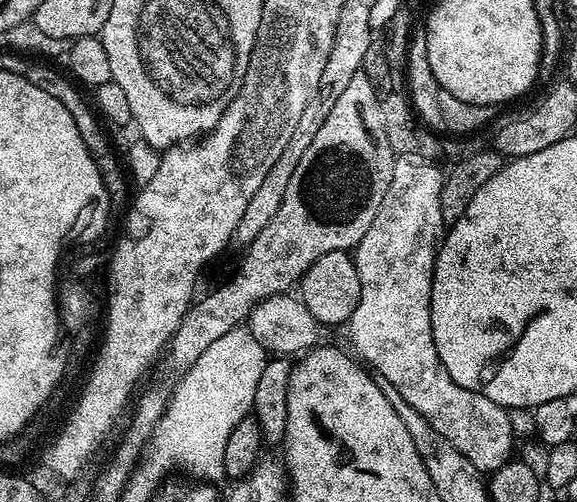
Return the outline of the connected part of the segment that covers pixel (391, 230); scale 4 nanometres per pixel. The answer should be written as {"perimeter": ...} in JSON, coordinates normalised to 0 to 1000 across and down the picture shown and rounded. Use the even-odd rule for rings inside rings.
{"perimeter":[[[685,315],[672,384],[666,384],[666,400],[659,400],[659,416],[652,432],[645,432],[645,448],[638,448],[638,464],[631,464],[610,500],[617,544],[624,552],[624,600],[610,624],[603,657],[614,681],[612,697],[629,725],[669,751],[756,863],[763,863],[769,876],[789,888],[811,918],[818,918],[830,942],[854,942],[877,924],[887,906],[884,896],[889,900],[894,890],[887,847],[880,847],[880,817],[860,807],[860,799],[846,799],[846,791],[818,775],[804,775],[783,759],[776,735],[769,735],[763,719],[763,703],[756,703],[749,663],[745,586],[752,516],[759,510],[763,470],[769,460],[763,432],[763,376],[769,349],[752,331],[744,317]]]}

